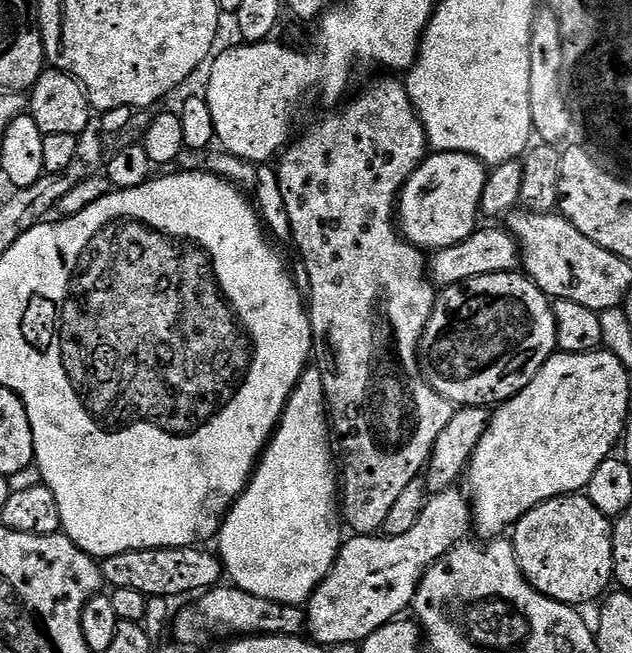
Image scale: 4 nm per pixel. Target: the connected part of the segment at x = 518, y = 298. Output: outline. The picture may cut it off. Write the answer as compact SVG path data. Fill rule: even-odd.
M516 270L445 287L420 339L423 379L453 406L488 408L513 400L557 351L552 306L543 290Z

